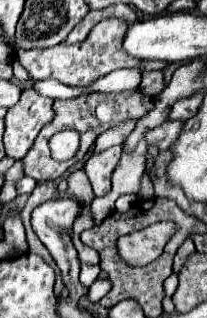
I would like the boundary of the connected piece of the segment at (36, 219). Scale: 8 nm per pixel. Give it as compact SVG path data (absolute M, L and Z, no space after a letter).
M60 198L60 200L48 200L44 204L40 204L38 208L34 208L32 212L32 228L36 232L36 236L40 238L40 242L48 248L48 252L52 254L56 266L62 272L62 282L66 286L66 290L70 292L70 296L76 296L76 300L80 296L84 296L88 292L88 288L84 288L78 282L78 272L80 272L80 260L78 260L78 252L70 240L70 228L74 224L74 220L82 214L82 206L80 202L72 200L72 198Z

